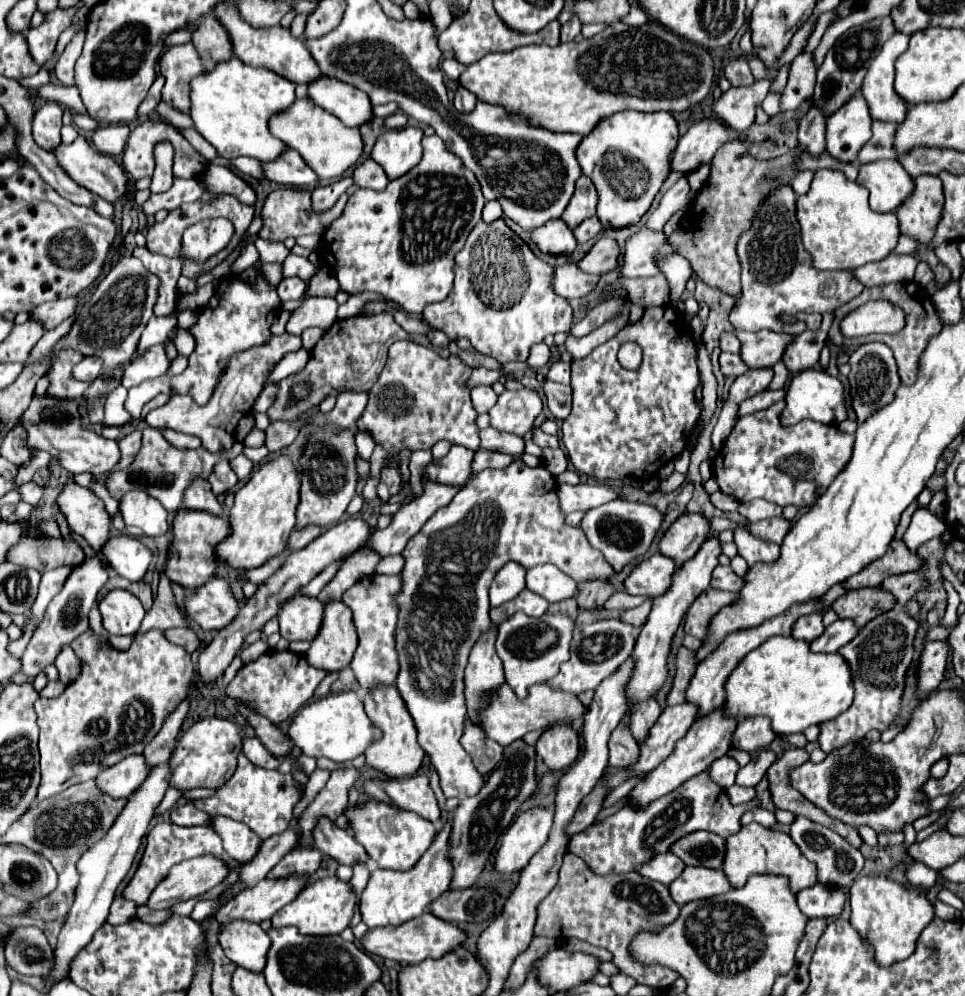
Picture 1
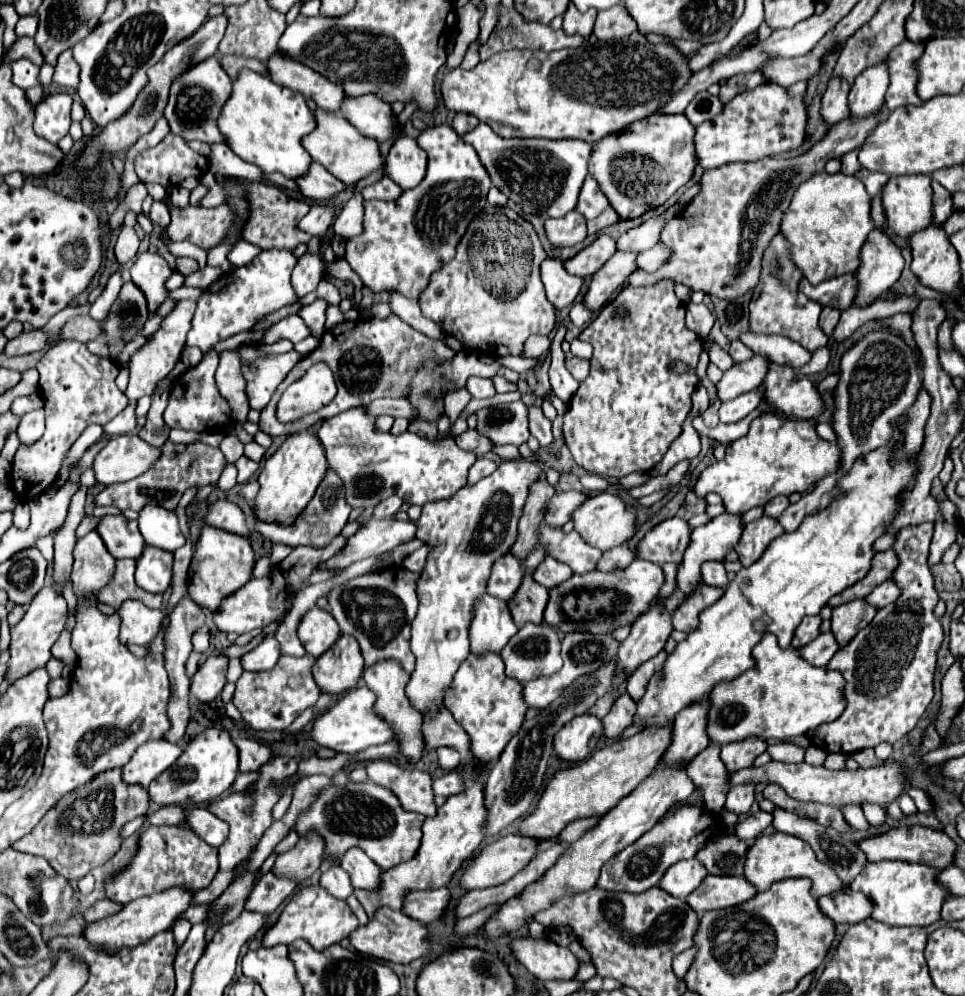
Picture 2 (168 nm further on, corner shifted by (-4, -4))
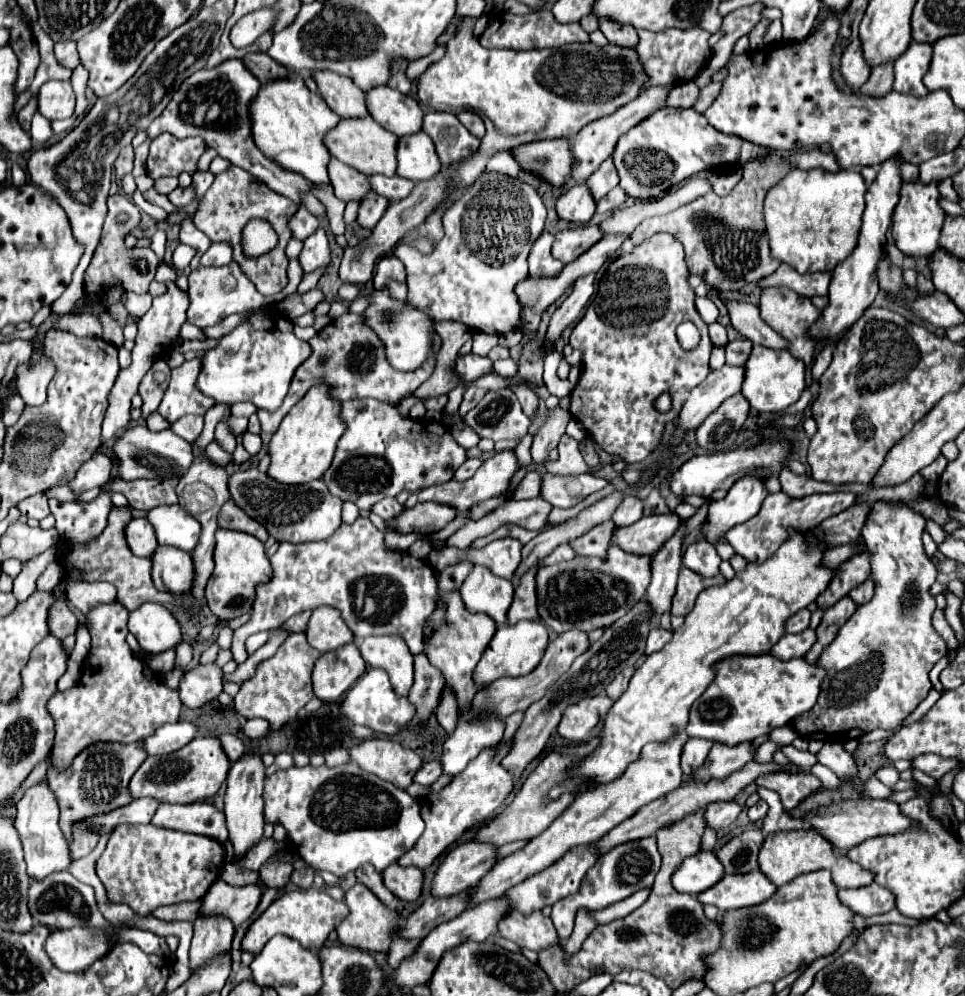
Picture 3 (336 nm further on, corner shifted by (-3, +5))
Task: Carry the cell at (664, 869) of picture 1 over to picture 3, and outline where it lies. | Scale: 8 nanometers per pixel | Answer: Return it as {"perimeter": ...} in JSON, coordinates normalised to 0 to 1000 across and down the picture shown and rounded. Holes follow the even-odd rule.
{"perimeter":[[[724,854],[716,860],[710,860],[708,866],[699,872],[695,885],[697,891],[706,897],[726,897],[741,889],[749,881],[749,868],[739,854]]]}

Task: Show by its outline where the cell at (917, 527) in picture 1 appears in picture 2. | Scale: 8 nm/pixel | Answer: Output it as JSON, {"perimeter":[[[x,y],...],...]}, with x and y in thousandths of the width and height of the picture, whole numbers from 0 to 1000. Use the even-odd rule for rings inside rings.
{"perimeter":[[[968,526],[939,528],[928,536],[924,550],[931,556],[931,568],[922,582],[933,590],[931,604],[908,614],[902,629],[893,631],[875,651],[858,665],[856,673],[868,673],[877,689],[877,713],[864,723],[844,731],[837,741],[841,749],[856,755],[885,757],[893,751],[906,751],[912,745],[926,747],[937,741],[960,715],[968,699],[968,675],[978,633],[968,616],[972,594],[962,568],[962,548]]]}

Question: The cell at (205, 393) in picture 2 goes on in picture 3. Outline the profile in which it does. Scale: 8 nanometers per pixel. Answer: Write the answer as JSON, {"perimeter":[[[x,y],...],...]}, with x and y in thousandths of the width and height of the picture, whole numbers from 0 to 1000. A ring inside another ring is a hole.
{"perimeter":[[[204,356],[198,362],[192,362],[188,368],[177,372],[175,389],[165,407],[165,415],[181,425],[190,417],[210,417],[217,409],[223,407],[219,399],[212,399],[204,391],[204,379],[210,370],[210,356]]]}

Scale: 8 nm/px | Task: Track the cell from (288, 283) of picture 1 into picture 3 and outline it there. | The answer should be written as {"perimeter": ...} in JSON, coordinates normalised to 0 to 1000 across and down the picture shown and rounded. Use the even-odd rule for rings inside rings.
{"perimeter":[[[328,230],[322,238],[316,240],[314,252],[310,256],[310,264],[316,274],[341,266],[341,242],[335,230]]]}

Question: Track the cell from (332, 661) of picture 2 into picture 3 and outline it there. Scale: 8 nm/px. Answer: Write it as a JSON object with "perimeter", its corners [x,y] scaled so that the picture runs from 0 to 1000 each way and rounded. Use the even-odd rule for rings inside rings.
{"perimeter":[[[368,644],[358,646],[347,654],[335,656],[326,664],[326,672],[322,678],[326,700],[339,706],[349,704],[372,682],[376,674],[378,664]]]}

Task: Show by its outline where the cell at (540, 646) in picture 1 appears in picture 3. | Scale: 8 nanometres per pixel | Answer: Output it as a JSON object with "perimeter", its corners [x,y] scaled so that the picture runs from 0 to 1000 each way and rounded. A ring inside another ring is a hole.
{"perimeter":[[[540,623],[536,628],[525,626],[515,632],[511,644],[503,652],[503,658],[498,660],[492,672],[492,684],[507,688],[517,680],[546,678],[552,672],[556,672],[556,668],[561,666],[567,648],[569,648],[569,638],[567,638],[567,630],[561,623]]]}

